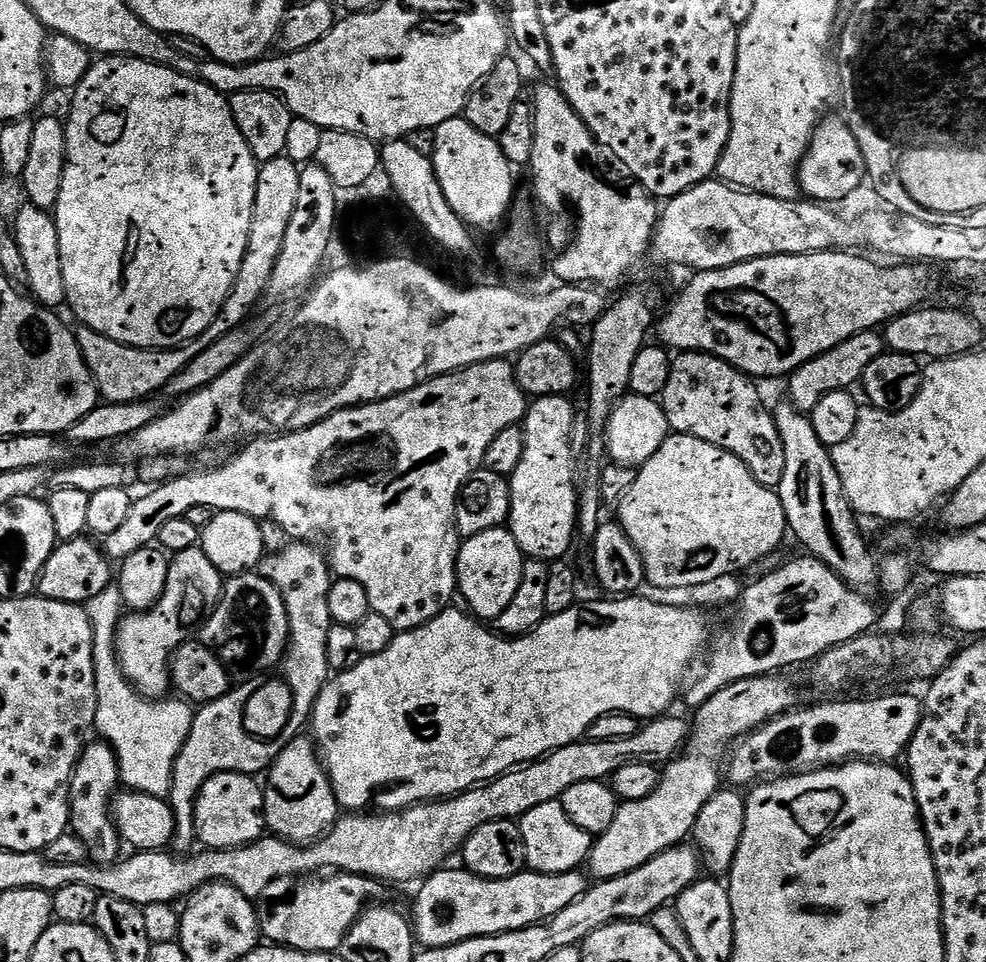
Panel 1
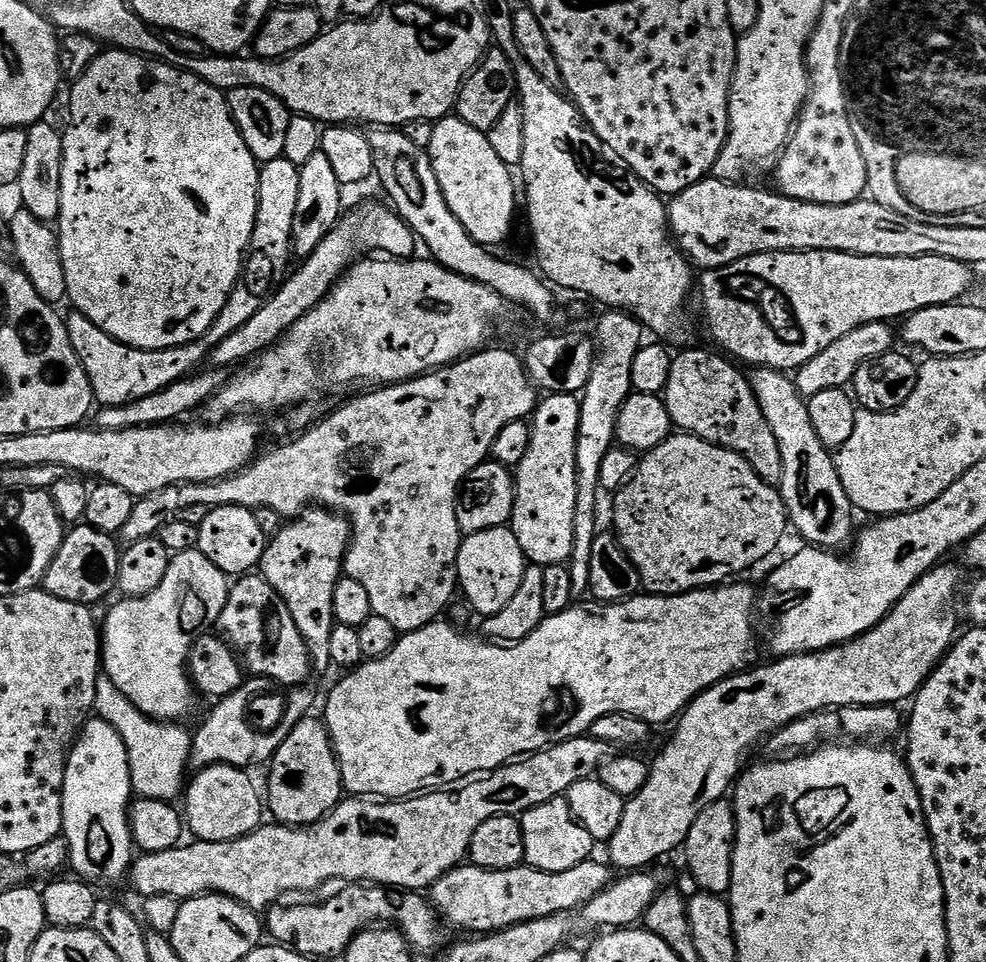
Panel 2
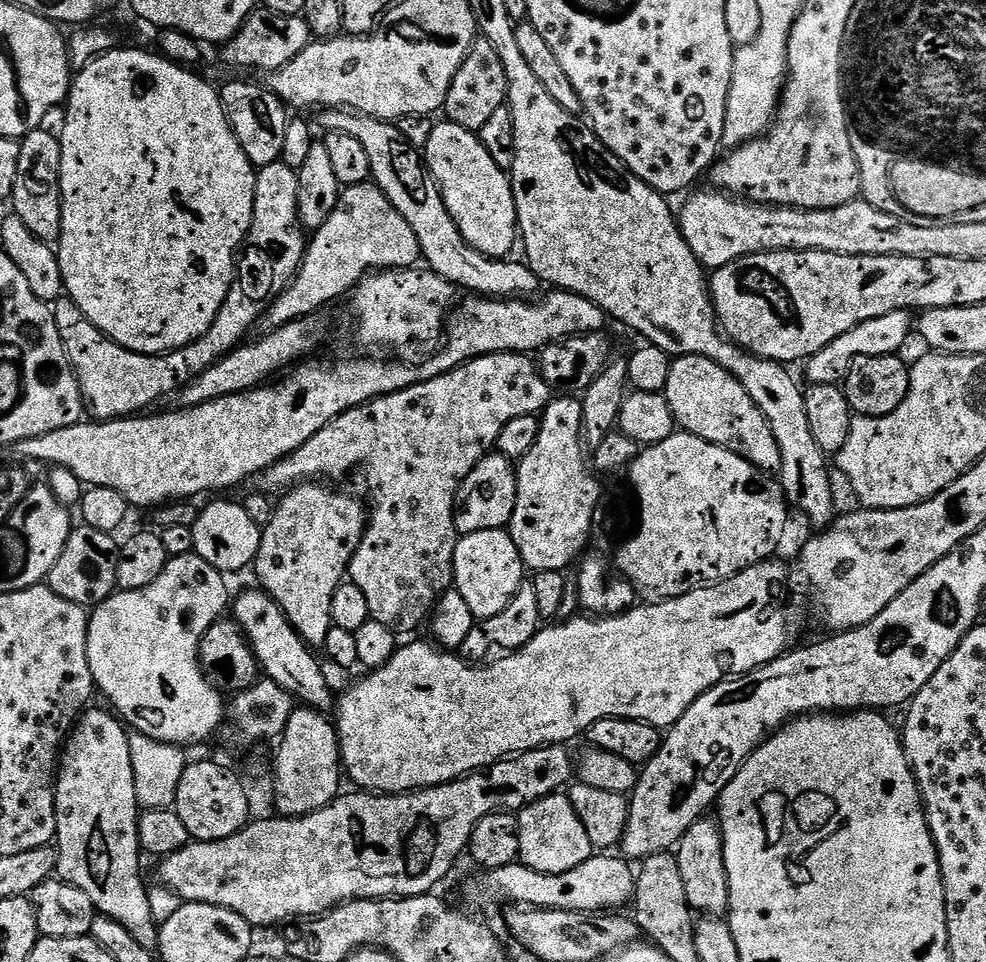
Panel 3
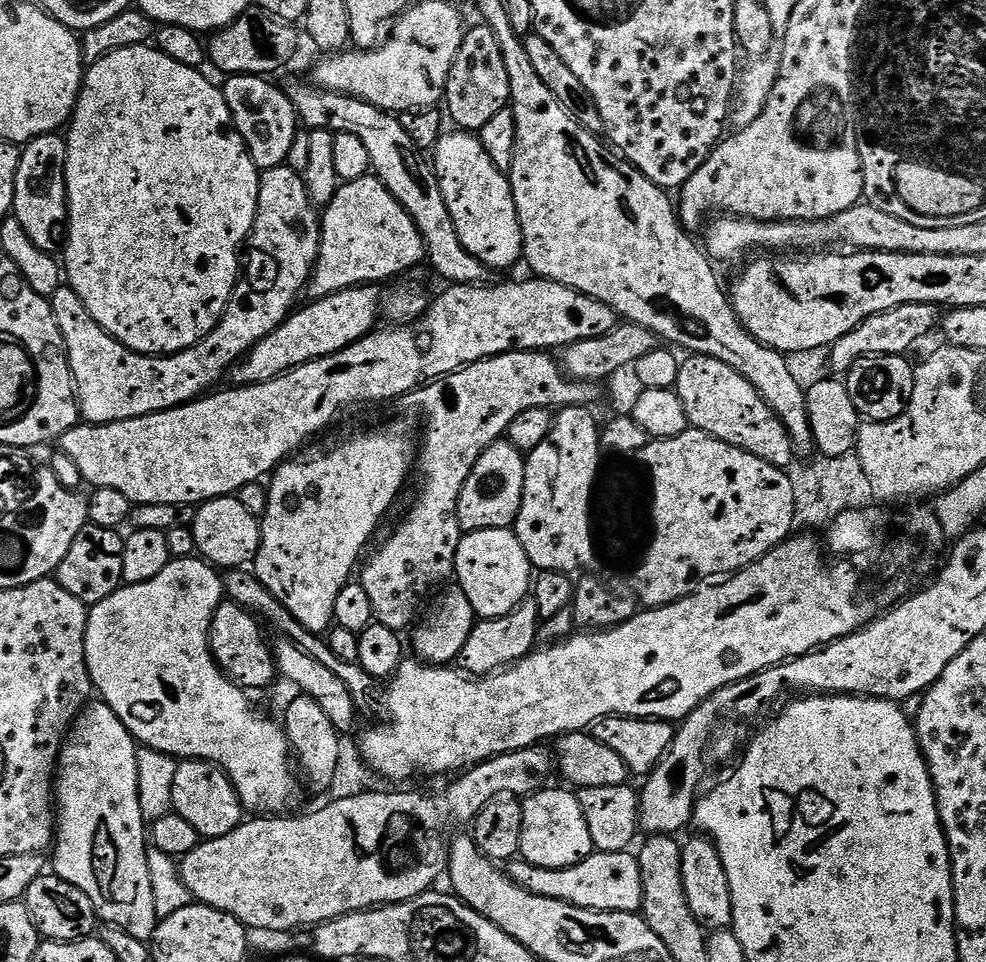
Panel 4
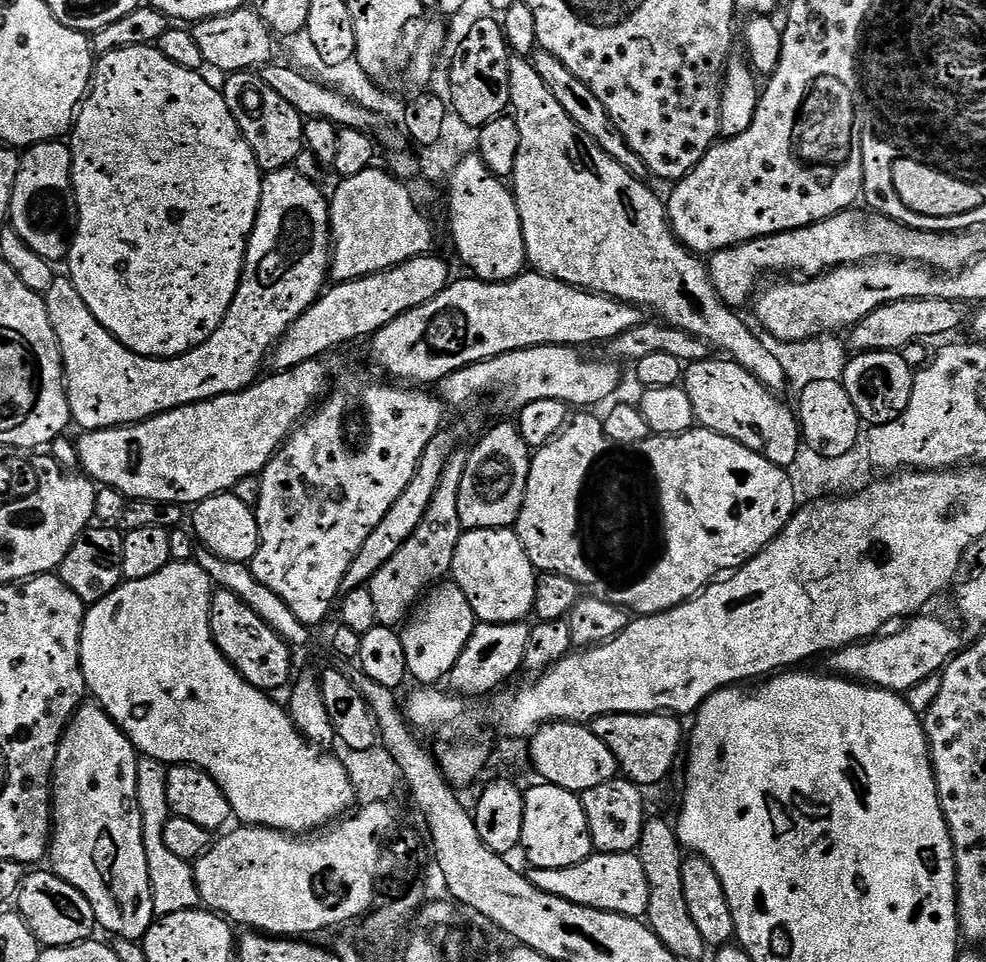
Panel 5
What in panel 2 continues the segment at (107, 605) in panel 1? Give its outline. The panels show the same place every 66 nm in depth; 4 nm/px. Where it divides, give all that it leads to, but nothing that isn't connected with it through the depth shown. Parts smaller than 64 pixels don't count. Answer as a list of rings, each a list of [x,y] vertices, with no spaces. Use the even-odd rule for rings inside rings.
[[[106,678],[96,682],[95,715],[105,720],[118,732],[126,744],[130,762],[132,791],[145,800],[175,801],[185,791],[186,777],[190,772],[193,733],[180,728],[179,723],[152,720]]]

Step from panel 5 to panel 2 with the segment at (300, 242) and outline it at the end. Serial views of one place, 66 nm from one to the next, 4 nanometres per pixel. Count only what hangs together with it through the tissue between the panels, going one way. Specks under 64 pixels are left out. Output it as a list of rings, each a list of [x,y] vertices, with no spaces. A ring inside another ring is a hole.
[[[283,158],[269,160],[260,169],[260,185],[258,186],[258,210],[252,231],[252,243],[246,253],[242,265],[240,279],[232,289],[226,306],[218,314],[218,318],[198,338],[181,348],[168,348],[164,352],[147,352],[141,348],[132,348],[112,339],[90,318],[81,312],[72,310],[67,313],[66,323],[70,334],[70,346],[74,346],[74,354],[82,362],[86,374],[90,378],[92,394],[97,405],[109,408],[122,406],[126,402],[134,402],[138,398],[146,398],[146,394],[154,394],[174,382],[183,380],[185,376],[195,373],[201,367],[200,363],[207,361],[214,346],[222,342],[234,330],[246,326],[254,314],[272,293],[280,287],[282,281],[289,275],[288,263],[294,260],[292,250],[292,231],[294,230],[294,210],[298,210],[298,178],[300,170],[297,165]]]

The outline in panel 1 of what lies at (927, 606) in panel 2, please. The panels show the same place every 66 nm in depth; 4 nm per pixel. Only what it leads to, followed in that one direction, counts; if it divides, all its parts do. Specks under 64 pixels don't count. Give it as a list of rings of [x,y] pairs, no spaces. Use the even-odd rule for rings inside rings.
[[[773,674],[739,680],[718,690],[718,694],[695,709],[696,721],[691,721],[687,745],[663,769],[660,784],[646,798],[621,803],[610,830],[595,837],[586,868],[593,877],[596,875],[597,881],[613,880],[630,870],[638,870],[638,866],[650,862],[650,858],[658,853],[689,839],[698,814],[702,814],[702,806],[710,802],[713,794],[721,791],[722,772],[716,769],[720,747],[749,736],[757,728],[797,707],[796,688],[786,677],[784,674]]]

